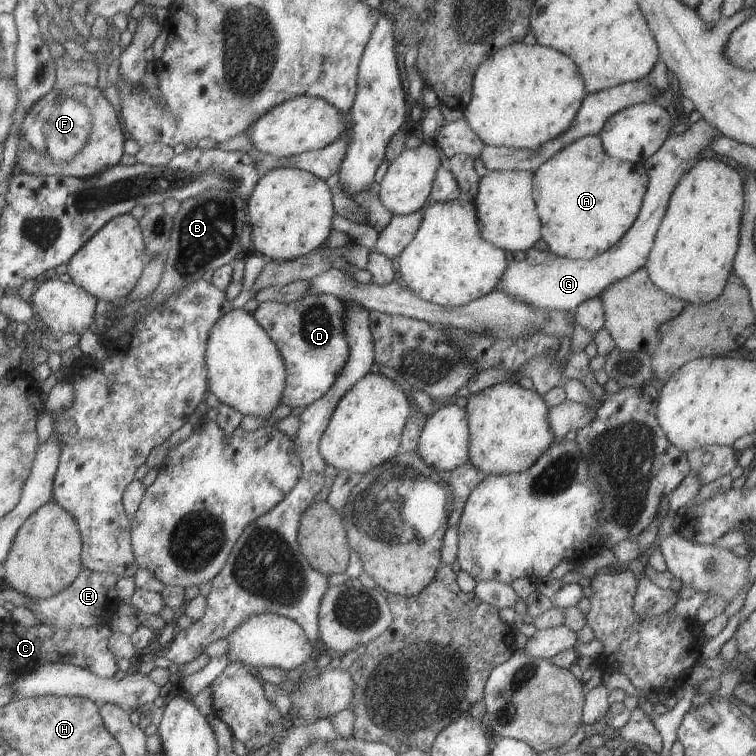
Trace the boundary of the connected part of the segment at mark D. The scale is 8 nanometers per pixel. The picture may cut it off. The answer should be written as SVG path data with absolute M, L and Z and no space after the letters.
M309 294L286 304L262 303L252 316L283 358L285 386L279 404L303 408L321 398L335 382L349 354L344 334L344 302L332 295Z

